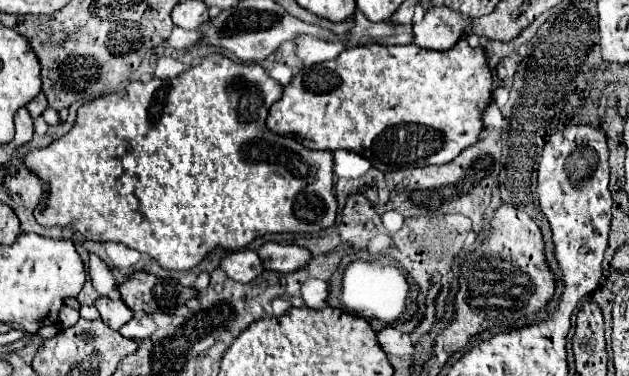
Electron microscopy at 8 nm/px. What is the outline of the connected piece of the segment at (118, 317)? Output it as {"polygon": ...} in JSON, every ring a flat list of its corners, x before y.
{"polygon":[[116,296,114,298,98,298,94,306,100,310,104,324,110,326,112,330,120,330,134,316,134,312]]}

